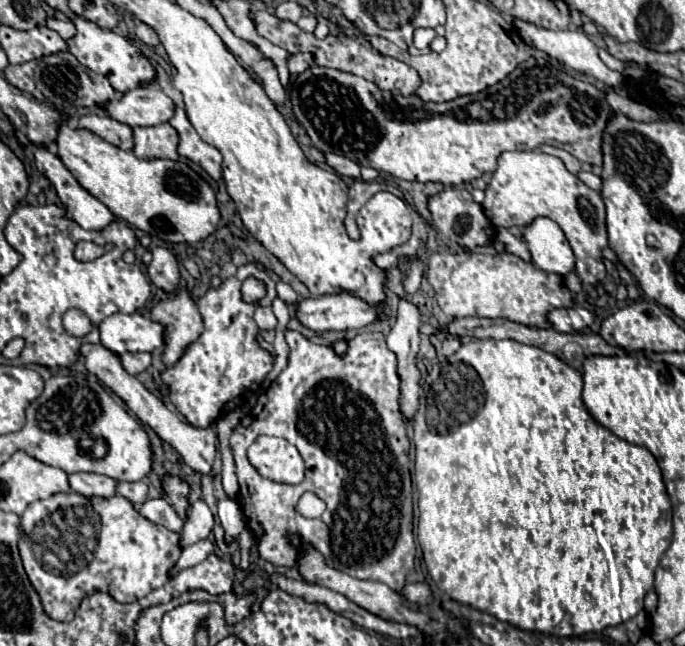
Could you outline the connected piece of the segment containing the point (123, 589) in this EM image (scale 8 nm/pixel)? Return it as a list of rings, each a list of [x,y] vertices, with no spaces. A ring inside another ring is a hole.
[[[65,492],[65,506],[61,506],[59,510],[49,510],[43,502],[29,504],[25,514],[21,516],[19,552],[23,558],[25,572],[33,588],[41,596],[47,616],[61,622],[69,622],[77,606],[81,604],[81,600],[89,594],[107,592],[117,602],[135,602],[147,596],[153,588],[163,586],[169,580],[169,568],[177,562],[181,554],[181,548],[177,542],[179,542],[179,534],[143,518],[133,508],[133,504],[123,496],[85,498],[77,492]],[[57,526],[59,528],[69,526],[69,528],[63,532]]]

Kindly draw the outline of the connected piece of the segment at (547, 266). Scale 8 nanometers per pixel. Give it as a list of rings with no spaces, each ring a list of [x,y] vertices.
[[[535,218],[523,228],[533,264],[543,272],[569,274],[575,270],[575,254],[563,234],[563,230],[549,218]]]

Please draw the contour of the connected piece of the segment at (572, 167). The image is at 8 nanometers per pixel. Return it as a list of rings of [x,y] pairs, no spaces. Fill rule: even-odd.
[[[541,146],[539,150],[545,152],[545,154],[551,154],[551,156],[561,158],[563,164],[567,166],[567,170],[569,170],[571,174],[579,174],[579,172],[581,172],[581,162],[579,162],[575,156],[571,156],[567,150],[563,150],[563,148],[553,148],[553,146]]]

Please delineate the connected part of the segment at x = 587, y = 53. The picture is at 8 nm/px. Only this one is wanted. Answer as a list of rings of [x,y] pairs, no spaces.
[[[513,20],[513,26],[517,28],[517,32],[521,34],[521,38],[523,38],[529,46],[533,46],[533,48],[537,48],[537,50],[543,50],[545,54],[549,54],[551,58],[557,58],[559,62],[567,64],[569,68],[573,68],[573,70],[577,70],[577,72],[583,72],[583,74],[589,74],[589,76],[605,82],[607,86],[617,86],[617,84],[623,82],[623,78],[621,78],[619,72],[609,70],[609,68],[601,62],[601,58],[597,56],[597,46],[595,46],[581,30],[575,30],[575,32],[571,32],[571,30],[559,30],[559,32],[555,32],[555,30],[539,28],[539,26],[529,24],[529,22],[523,22],[523,20]]]

